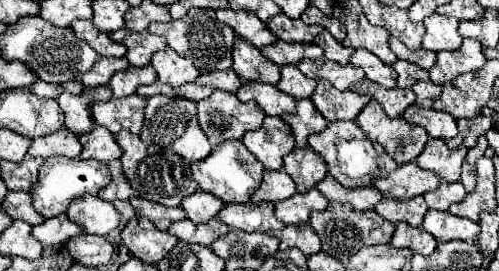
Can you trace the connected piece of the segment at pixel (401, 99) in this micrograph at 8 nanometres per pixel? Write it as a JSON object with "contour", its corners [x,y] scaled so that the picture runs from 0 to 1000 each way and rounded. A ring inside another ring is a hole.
{"contour":[[[723,299],[715,314],[707,314],[707,328],[715,343],[731,343],[739,358],[747,358],[752,373],[764,380],[764,395],[772,402],[772,417],[780,432],[800,432],[808,424],[808,410],[832,380],[832,343],[820,336],[820,328],[800,328],[800,321],[788,321],[788,328],[764,328],[756,306],[747,299]]]}

